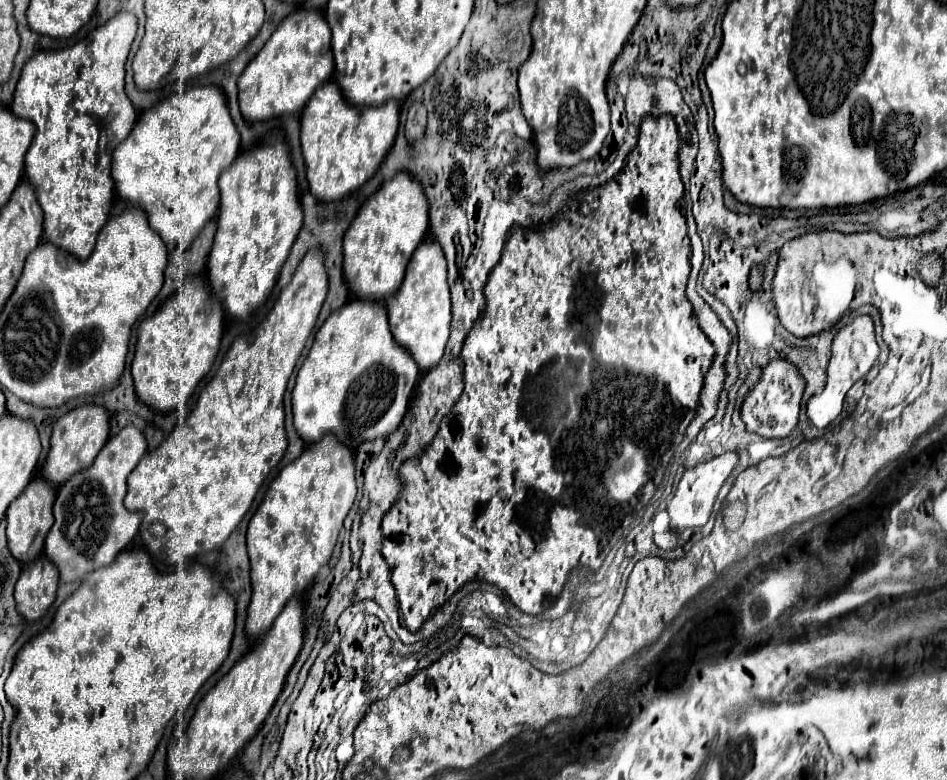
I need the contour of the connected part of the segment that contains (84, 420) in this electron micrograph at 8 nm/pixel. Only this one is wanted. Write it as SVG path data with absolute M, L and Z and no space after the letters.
M85 404L85 406L79 406L71 412L67 412L53 426L51 450L47 454L47 460L45 460L43 468L41 468L41 474L47 480L51 480L55 486L61 486L77 470L83 470L85 466L91 466L93 458L105 446L107 438L109 438L109 412L103 406Z

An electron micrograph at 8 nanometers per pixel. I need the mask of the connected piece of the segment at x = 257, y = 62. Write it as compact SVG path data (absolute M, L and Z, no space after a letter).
M297 10L283 18L239 78L239 108L243 118L255 122L281 114L299 114L313 90L335 72L331 39L329 24L319 10Z

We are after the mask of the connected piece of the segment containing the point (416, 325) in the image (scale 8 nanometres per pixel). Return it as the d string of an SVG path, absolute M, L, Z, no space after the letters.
M423 240L413 252L401 288L387 300L389 326L395 342L409 350L421 370L435 366L445 352L451 328L451 296L447 286L447 262L435 240Z

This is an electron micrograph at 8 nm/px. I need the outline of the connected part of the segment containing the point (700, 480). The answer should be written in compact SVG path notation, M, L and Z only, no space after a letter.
M731 450L731 452L725 452L709 462L701 462L697 464L695 468L689 468L677 490L675 490L675 496L671 498L669 506L667 506L667 512L671 516L671 530L675 532L683 532L687 528L701 528L705 526L705 522L709 520L709 512L713 510L713 504L715 504L715 498L717 498L717 492L721 490L721 486L725 484L725 480L729 478L729 474L733 472L733 468L737 466L737 460L739 460L739 454L737 450Z

